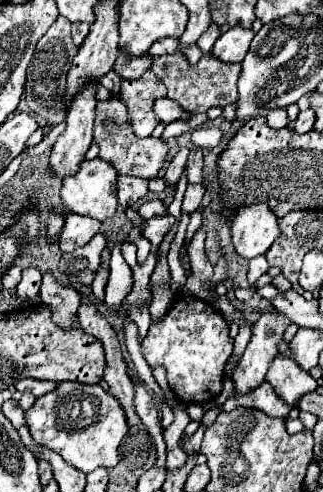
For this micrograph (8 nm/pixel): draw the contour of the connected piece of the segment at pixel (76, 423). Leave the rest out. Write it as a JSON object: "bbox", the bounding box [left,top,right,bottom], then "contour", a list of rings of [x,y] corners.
{"bbox":[25,383,127,473],"contour":[[[59,383],[59,387],[35,401],[35,405],[25,413],[27,427],[31,431],[31,437],[35,443],[59,453],[69,465],[83,473],[91,473],[97,467],[115,467],[119,463],[119,445],[123,437],[127,435],[127,419],[123,415],[123,409],[111,397],[107,391],[101,389],[101,385],[83,385],[83,383]]]}

